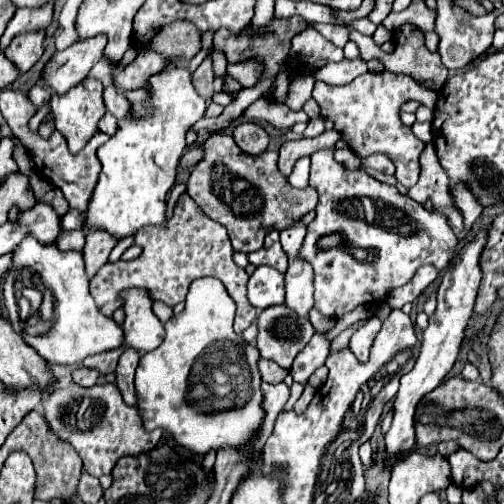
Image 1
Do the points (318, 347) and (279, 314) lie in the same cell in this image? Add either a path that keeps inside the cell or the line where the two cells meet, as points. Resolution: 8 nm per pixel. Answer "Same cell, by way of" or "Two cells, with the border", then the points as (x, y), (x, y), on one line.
Two cells, with the border (290, 370), (295, 358), (306, 348), (315, 332)

